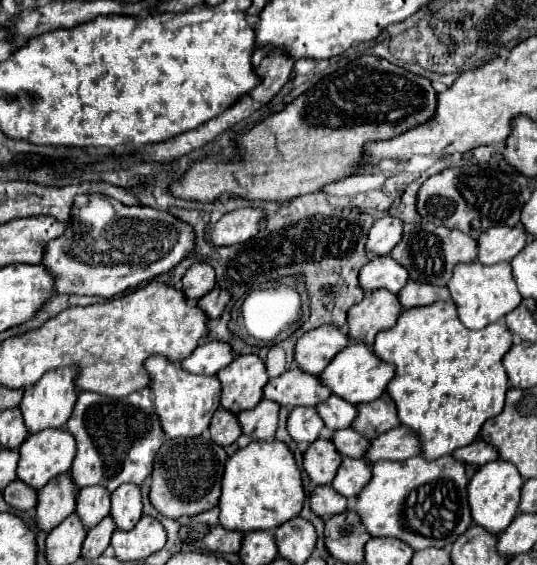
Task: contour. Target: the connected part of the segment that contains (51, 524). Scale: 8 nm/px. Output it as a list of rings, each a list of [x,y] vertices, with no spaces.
[[[68,473],[58,475],[38,491],[38,503],[34,509],[34,521],[38,529],[50,531],[62,523],[76,507],[76,487]]]

